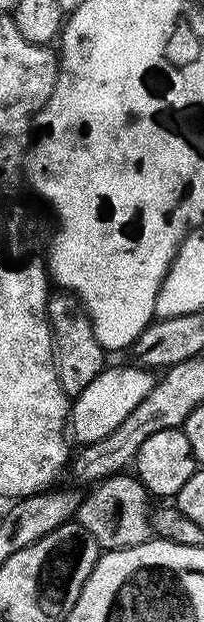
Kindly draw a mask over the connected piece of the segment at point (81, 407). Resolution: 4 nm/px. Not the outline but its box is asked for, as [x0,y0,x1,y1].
[68,363,155,444]

